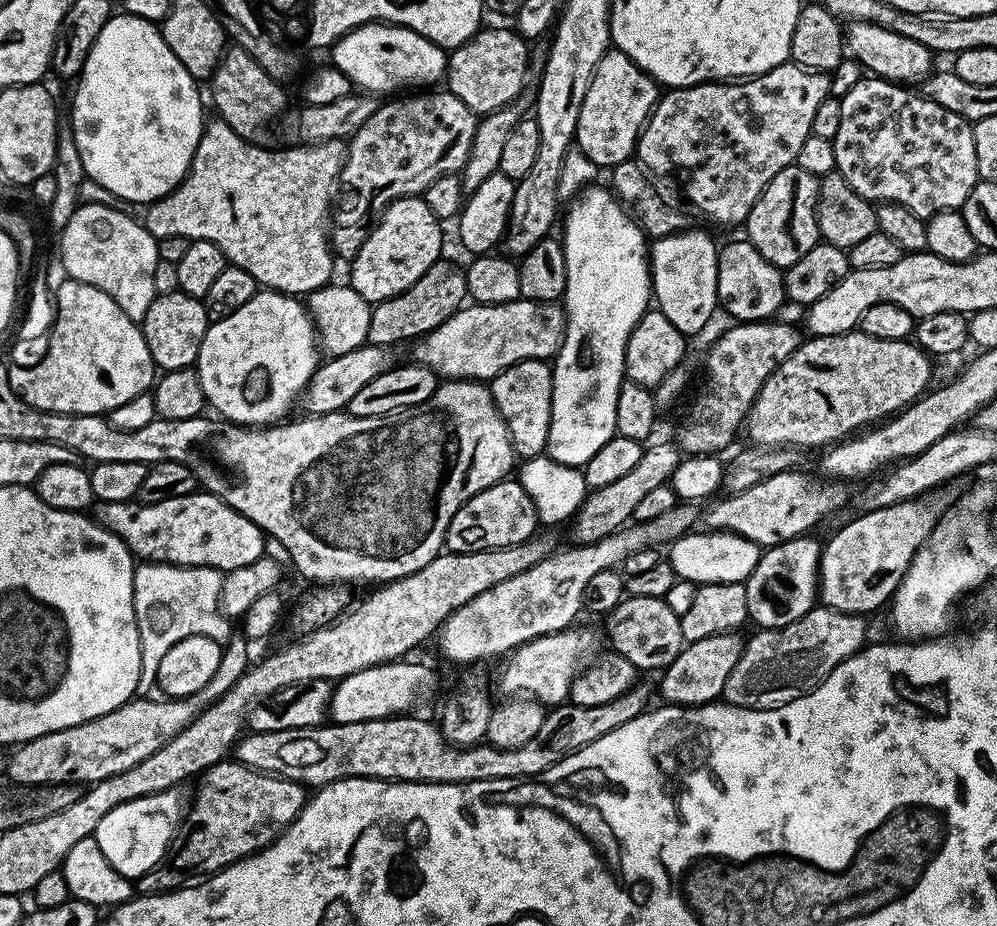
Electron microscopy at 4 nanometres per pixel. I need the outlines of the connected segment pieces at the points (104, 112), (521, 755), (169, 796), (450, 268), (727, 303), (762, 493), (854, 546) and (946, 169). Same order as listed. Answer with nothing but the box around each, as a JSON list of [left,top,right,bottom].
[[70,14,206,206],[234,682,654,786],[93,786,190,880],[368,258,469,346],[718,239,784,322],[703,471,850,549],[818,498,938,617],[834,76,978,218]]

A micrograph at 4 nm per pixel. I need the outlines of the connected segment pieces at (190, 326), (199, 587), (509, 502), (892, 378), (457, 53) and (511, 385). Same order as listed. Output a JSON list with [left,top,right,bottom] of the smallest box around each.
[[142,290,209,372],[134,562,234,657],[446,478,538,552],[746,330,933,450],[446,26,524,114],[490,360,552,458]]

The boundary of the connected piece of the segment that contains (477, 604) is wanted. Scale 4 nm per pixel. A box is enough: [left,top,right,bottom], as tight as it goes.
[438,502,698,666]

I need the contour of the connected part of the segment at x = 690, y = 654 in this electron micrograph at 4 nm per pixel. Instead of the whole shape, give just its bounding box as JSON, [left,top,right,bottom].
[658,631,746,708]

